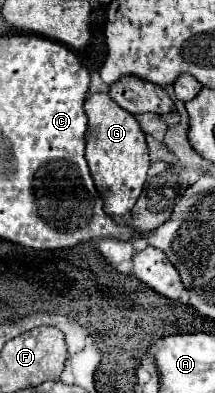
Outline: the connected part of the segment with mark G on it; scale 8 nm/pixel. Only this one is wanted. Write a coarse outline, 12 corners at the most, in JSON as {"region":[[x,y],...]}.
{"region":[[107,93],[85,101],[85,159],[107,215],[149,169],[145,133]]}

